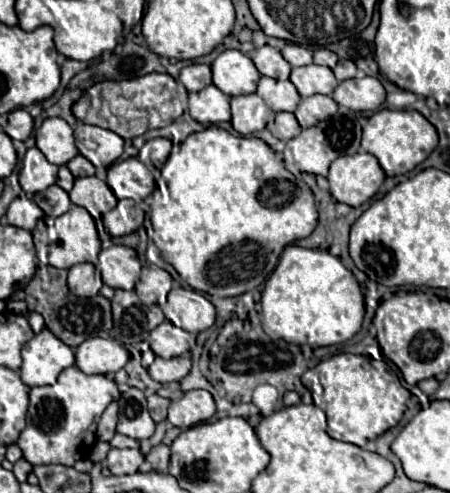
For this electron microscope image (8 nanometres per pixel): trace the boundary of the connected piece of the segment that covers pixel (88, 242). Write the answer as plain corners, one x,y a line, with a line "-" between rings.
73,206
73,210
59,218
45,218
53,220
51,226
55,226
57,232
57,244
45,258
49,266
69,270
81,262
97,264
101,240
97,236
95,222
85,208

